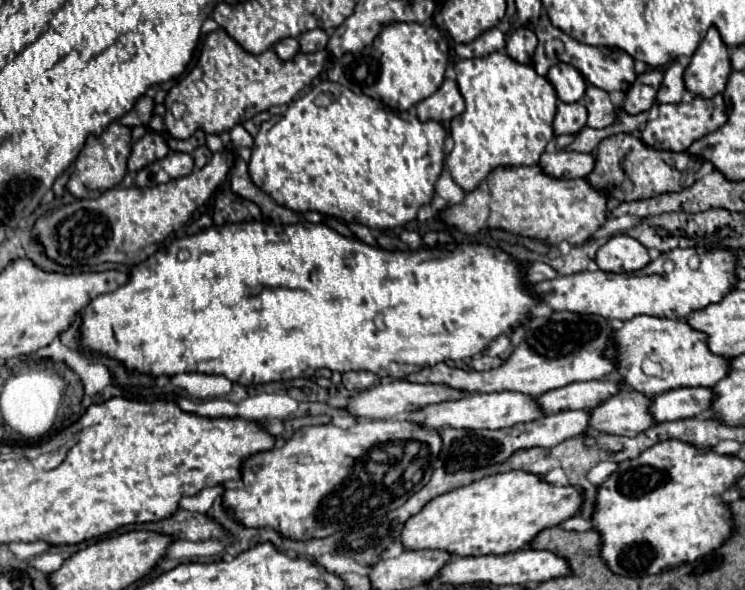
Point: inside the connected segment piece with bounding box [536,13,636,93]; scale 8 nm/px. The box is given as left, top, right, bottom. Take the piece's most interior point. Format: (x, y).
(611, 69)

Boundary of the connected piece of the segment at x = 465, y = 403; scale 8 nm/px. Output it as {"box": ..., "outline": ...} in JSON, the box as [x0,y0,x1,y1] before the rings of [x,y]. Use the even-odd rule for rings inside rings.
{"box":[422,391,544,429],"outline":[[[500,391],[500,393],[472,393],[458,401],[444,401],[438,405],[428,405],[422,409],[426,415],[426,429],[438,429],[440,425],[452,425],[456,429],[502,429],[514,427],[516,423],[528,423],[544,415],[536,397],[516,393],[516,391]]]}

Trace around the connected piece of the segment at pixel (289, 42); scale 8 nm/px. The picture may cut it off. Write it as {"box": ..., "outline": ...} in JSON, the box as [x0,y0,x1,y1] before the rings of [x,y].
{"box":[274,37,298,59],"outline":[[[288,37],[288,39],[282,39],[280,43],[274,45],[274,51],[280,59],[292,59],[296,53],[298,53],[298,41]]]}

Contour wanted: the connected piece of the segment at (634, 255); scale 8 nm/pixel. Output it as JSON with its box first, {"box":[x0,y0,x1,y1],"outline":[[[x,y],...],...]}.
{"box":[596,235,650,273],"outline":[[[616,235],[598,249],[596,263],[602,271],[628,273],[646,267],[650,263],[650,255],[648,249],[630,235]]]}

